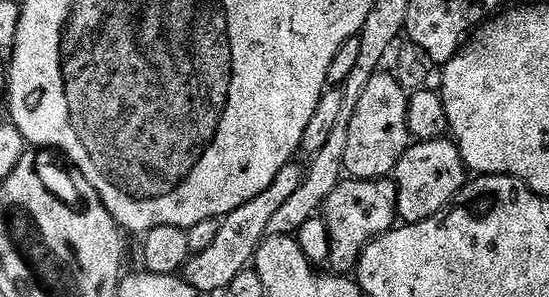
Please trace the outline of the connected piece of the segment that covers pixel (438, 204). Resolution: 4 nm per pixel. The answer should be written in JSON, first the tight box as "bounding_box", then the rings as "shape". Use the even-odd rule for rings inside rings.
{"bounding_box":[394,140,466,224],"shape":[[[452,140],[417,141],[398,160],[394,171],[396,187],[396,213],[404,224],[424,222],[435,218],[441,208],[448,205],[466,185],[466,167],[460,147]]]}

